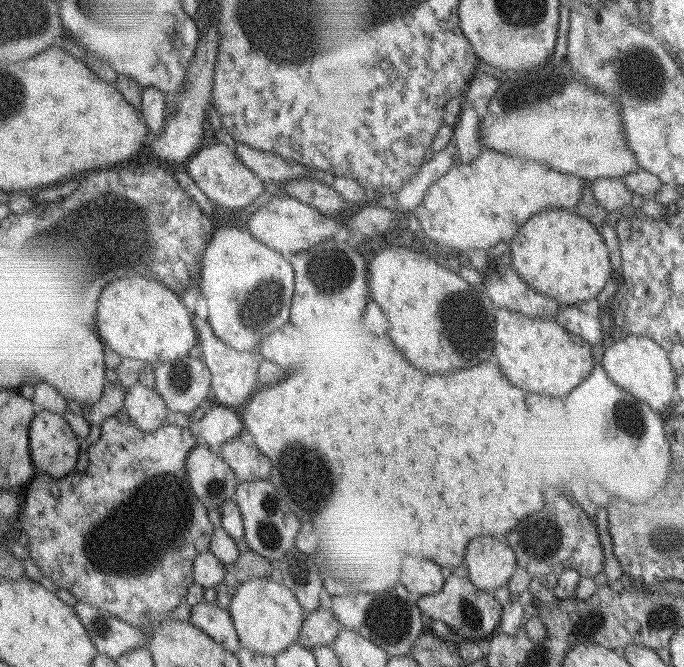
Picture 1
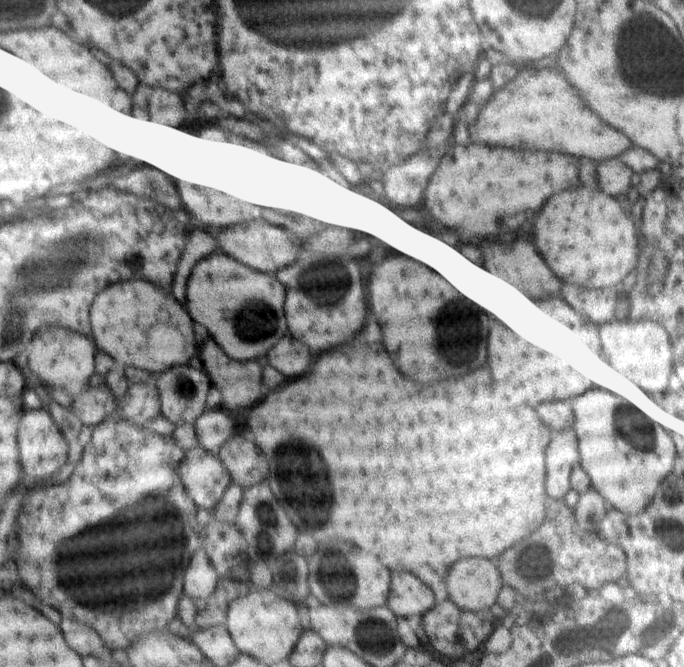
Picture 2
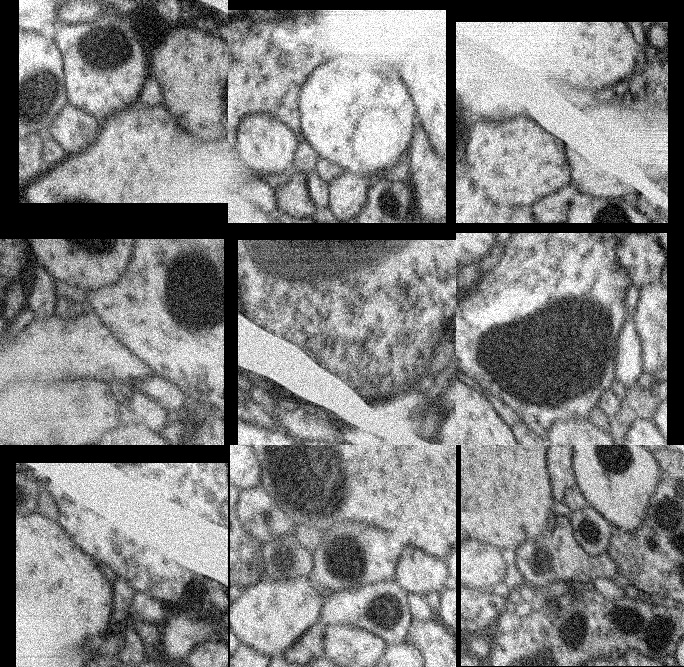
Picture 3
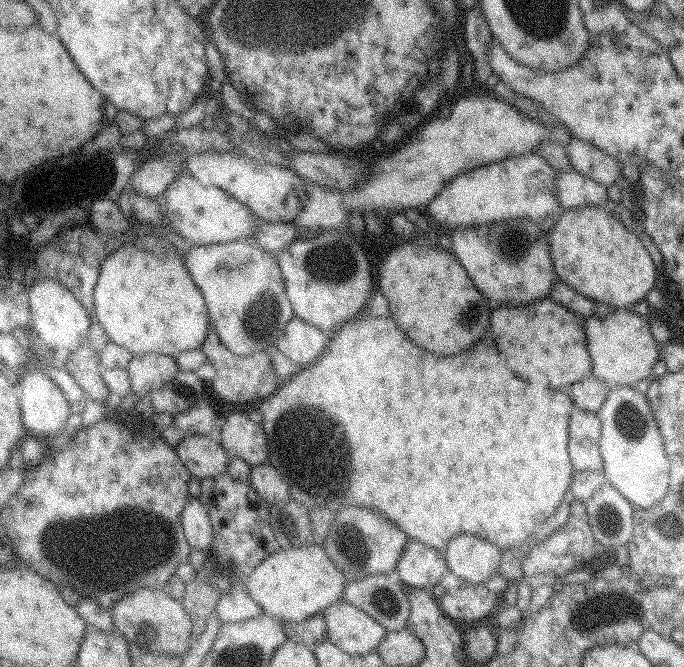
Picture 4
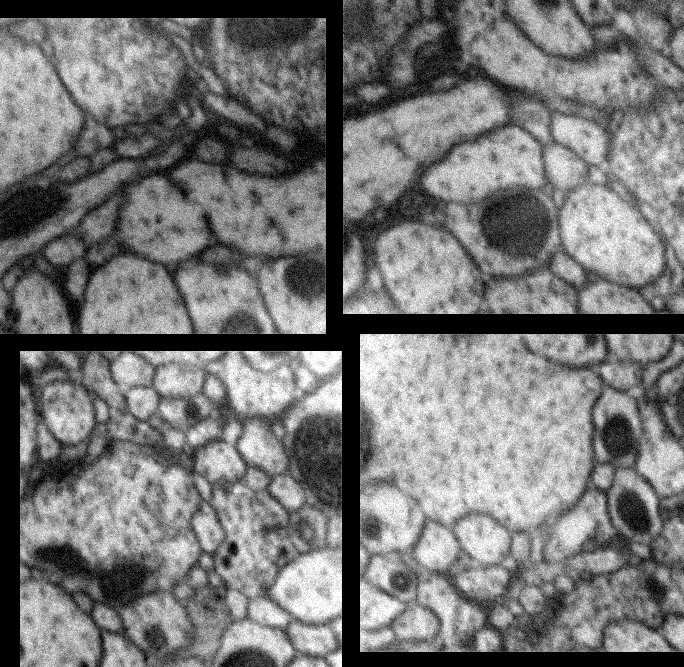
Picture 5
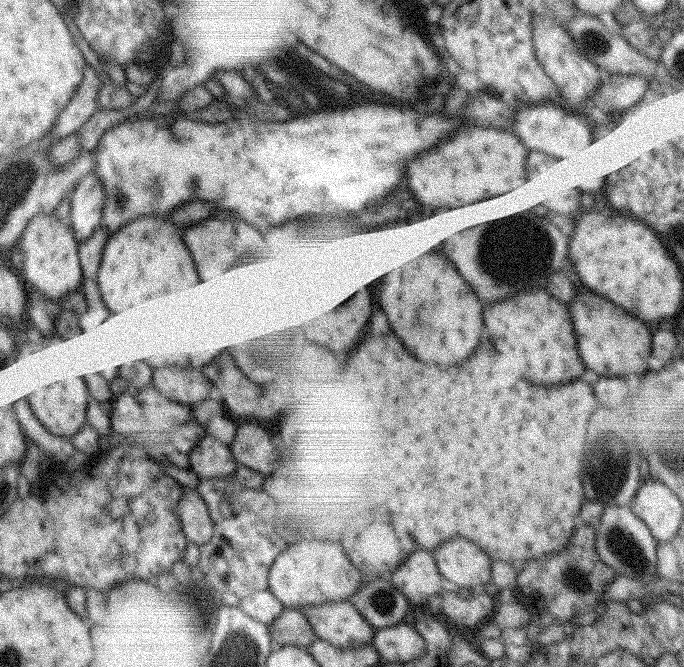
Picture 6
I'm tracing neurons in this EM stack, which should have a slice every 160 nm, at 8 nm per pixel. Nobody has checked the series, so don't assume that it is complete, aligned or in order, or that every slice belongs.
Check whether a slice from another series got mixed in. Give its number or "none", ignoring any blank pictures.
none

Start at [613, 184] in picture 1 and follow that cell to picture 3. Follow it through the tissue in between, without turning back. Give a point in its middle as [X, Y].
[140, 410]

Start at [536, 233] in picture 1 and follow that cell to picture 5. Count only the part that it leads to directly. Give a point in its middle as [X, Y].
[612, 238]

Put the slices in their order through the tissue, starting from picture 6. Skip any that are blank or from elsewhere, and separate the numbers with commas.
6, 5, 4, 3, 2, 1

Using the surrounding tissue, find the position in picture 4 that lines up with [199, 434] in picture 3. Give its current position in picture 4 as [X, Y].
[648, 212]

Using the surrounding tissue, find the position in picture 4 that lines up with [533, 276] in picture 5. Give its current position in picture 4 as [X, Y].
[533, 296]

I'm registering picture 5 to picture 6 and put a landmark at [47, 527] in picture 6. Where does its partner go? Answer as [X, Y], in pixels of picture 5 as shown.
[57, 522]

